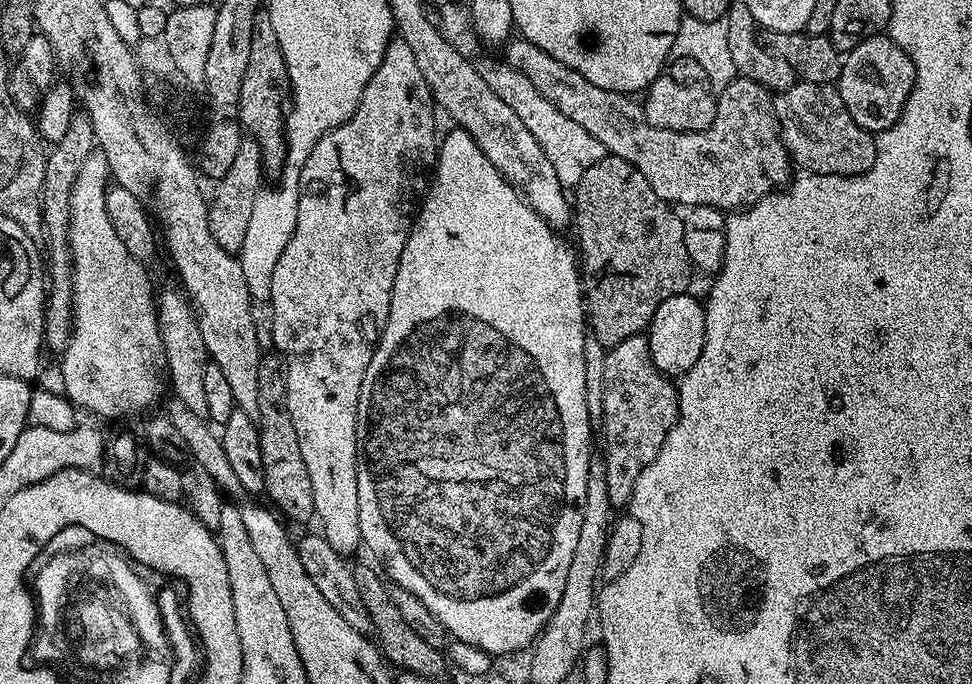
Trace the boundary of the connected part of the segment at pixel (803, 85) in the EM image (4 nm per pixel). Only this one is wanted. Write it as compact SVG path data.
M800 80L790 86L790 90L773 95L772 109L788 158L797 169L817 176L862 176L874 166L878 158L877 137L850 118L850 110L846 110L846 102L842 102L839 87Z

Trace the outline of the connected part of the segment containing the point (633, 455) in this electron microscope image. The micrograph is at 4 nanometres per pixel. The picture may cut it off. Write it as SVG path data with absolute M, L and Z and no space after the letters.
M644 334L626 338L618 346L607 349L604 388L602 459L606 486L613 509L624 510L631 505L638 474L645 472L648 464L654 462L666 434L680 417L682 400L677 385L654 366L648 349L648 337Z

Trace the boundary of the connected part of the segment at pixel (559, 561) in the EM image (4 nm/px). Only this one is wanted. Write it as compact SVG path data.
M453 127L448 137L441 139L438 144L434 175L426 189L426 195L419 205L414 216L412 232L408 236L406 246L402 250L402 258L398 262L398 274L394 278L394 290L390 298L390 314L388 321L380 334L380 341L376 343L374 358L370 358L370 366L366 366L366 374L362 378L362 394L358 398L358 418L356 419L356 442L358 445L358 459L356 461L356 473L358 474L358 522L360 523L360 539L368 548L384 563L383 571L388 571L387 579L393 584L410 590L410 594L418 594L422 598L426 610L442 622L445 633L449 637L470 642L470 646L476 646L486 650L493 658L504 656L507 652L520 652L529 647L536 637L544 631L548 620L558 610L558 602L562 602L562 590L564 589L564 564L574 559L574 550L578 547L578 533L582 530L582 510L586 502L586 482L588 481L588 463L594 458L592 452L592 435L594 429L587 418L585 363L583 361L583 342L586 337L586 300L582 295L582 272L578 267L578 256L572 248L563 240L557 229L550 227L536 211L531 208L515 192L498 170L490 166L490 158L478 150L474 138L465 128Z

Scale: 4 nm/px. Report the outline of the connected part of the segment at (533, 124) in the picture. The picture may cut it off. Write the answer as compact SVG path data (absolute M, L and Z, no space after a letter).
M484 60L476 64L476 69L478 74L482 74L482 78L486 78L486 86L490 86L490 90L494 90L494 94L498 94L498 98L502 98L502 102L506 102L506 106L510 106L510 110L514 110L518 118L522 118L526 130L530 130L530 134L538 138L538 146L546 150L546 158L550 158L554 171L566 186L575 186L586 170L606 154L602 144L592 134L578 125L578 122L570 122L566 114L562 114L561 110L556 109L538 92L526 75L508 63L494 64L490 60Z

